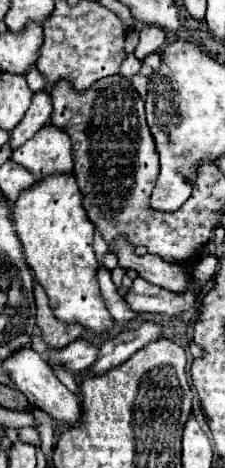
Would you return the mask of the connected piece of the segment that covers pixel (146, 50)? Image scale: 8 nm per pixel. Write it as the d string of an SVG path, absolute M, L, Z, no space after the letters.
M144 26L140 30L140 42L138 42L136 50L134 50L134 56L140 62L144 62L146 56L150 56L154 52L160 52L164 42L166 42L166 38L164 38L164 30L162 28L158 28L158 26Z

